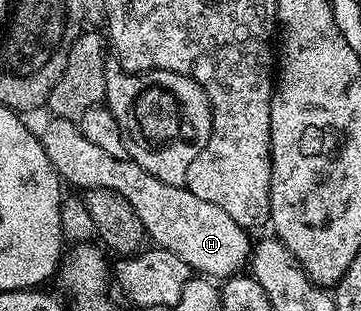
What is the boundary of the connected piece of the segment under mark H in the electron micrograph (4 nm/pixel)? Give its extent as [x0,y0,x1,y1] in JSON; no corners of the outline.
[39,118,253,280]

